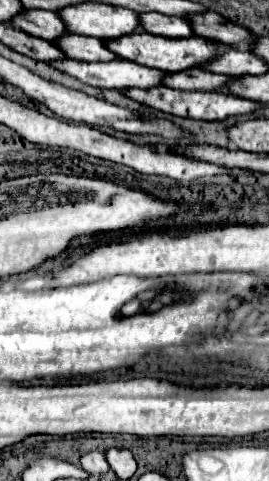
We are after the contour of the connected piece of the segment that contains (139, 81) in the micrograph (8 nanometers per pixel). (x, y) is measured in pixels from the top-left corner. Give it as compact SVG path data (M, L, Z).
M62 59L62 63L50 63L60 71L80 79L86 85L94 85L100 89L152 89L164 83L166 73L150 67L142 67L138 63L82 63L76 59Z

